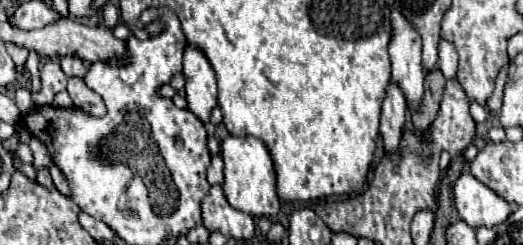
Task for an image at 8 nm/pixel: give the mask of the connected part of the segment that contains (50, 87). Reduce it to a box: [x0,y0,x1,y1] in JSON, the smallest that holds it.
[32,61,66,105]

